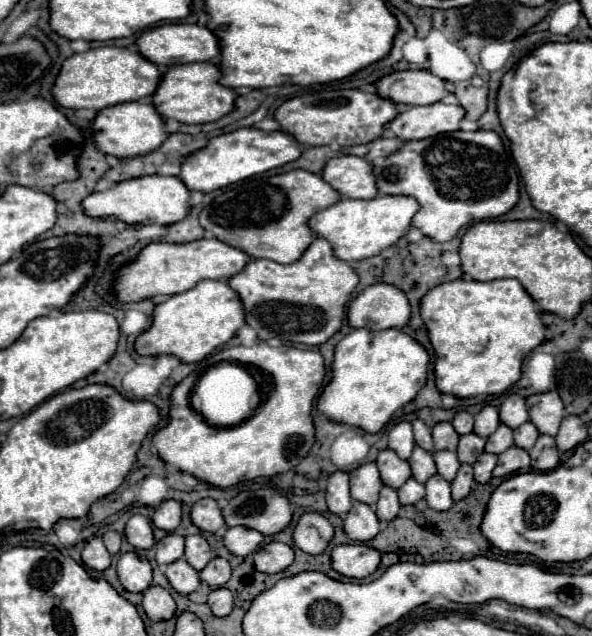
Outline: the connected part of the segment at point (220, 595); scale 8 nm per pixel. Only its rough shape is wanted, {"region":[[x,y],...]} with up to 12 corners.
{"region":[[226,588],[208,594],[214,616],[228,616],[234,598]]}

